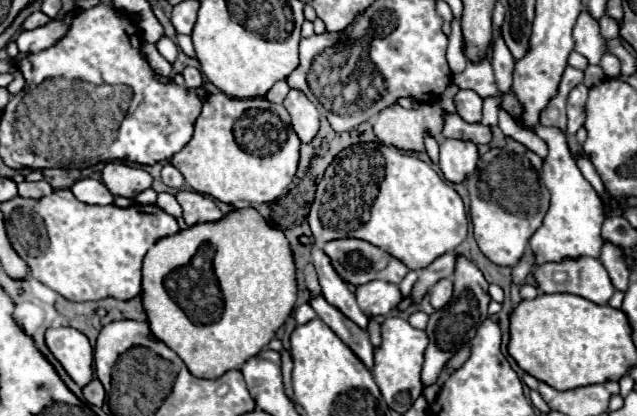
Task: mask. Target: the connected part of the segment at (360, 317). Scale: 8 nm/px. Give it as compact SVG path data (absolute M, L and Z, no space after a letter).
M317 244L311 246L311 258L319 274L319 284L321 284L321 292L325 300L333 304L335 308L339 308L347 318L351 318L357 326L361 326L367 332L369 318L359 310L353 292L347 288L347 284L341 280L341 276L331 266L331 258Z

